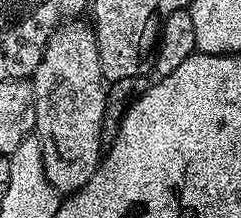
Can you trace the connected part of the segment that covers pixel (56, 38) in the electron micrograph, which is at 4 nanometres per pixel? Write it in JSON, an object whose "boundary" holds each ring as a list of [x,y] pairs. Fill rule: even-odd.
{"boundary":[[[66,21],[57,28],[43,49],[43,57],[34,69],[31,82],[35,93],[35,134],[43,149],[43,169],[47,181],[62,197],[83,189],[87,181],[101,164],[103,148],[101,146],[101,126],[107,98],[107,80],[101,73],[101,58],[97,48],[97,34],[92,26],[85,27],[81,21]]]}

